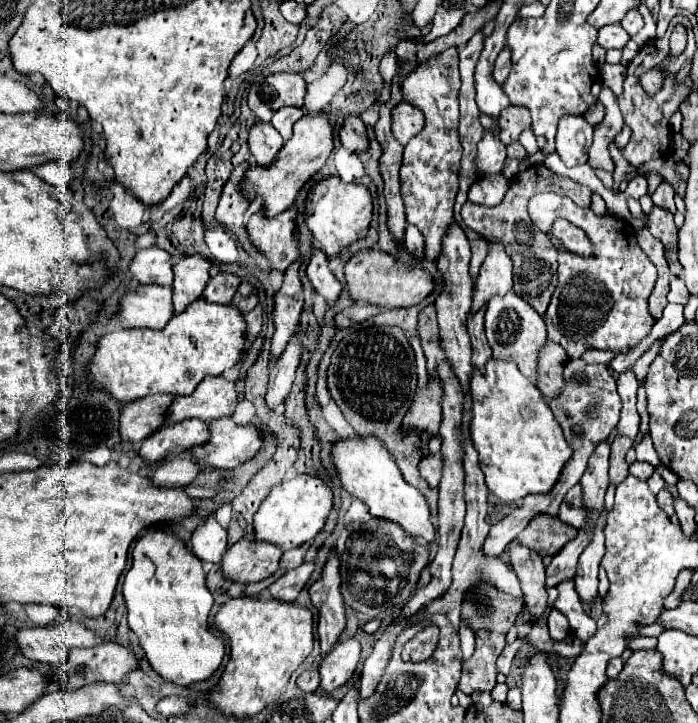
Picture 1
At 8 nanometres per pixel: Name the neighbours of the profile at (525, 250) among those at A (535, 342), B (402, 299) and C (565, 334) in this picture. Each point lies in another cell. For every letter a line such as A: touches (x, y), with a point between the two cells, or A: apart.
A: touches (528, 303)
B: apart
C: touches (548, 192)

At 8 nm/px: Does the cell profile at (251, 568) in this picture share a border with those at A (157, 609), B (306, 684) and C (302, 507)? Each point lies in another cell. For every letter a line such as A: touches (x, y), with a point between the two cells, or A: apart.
A: touches (223, 555)
B: apart
C: touches (267, 542)

